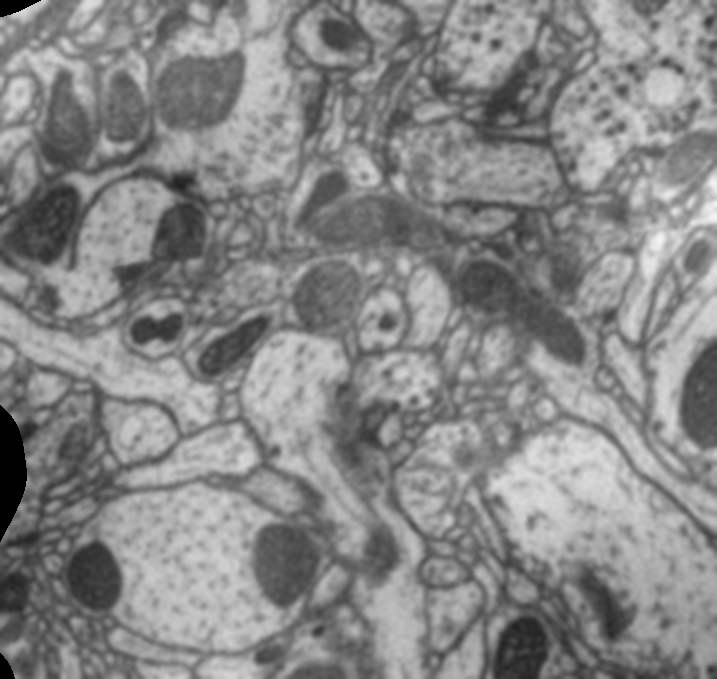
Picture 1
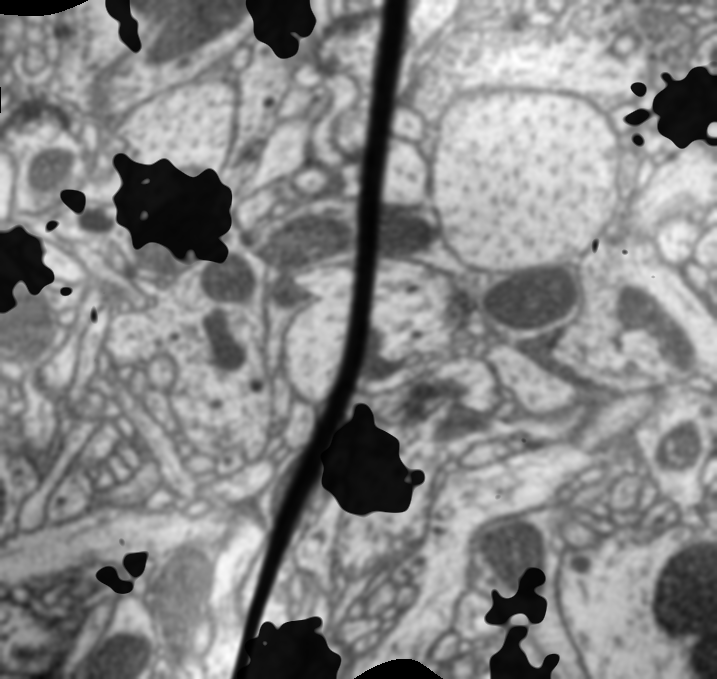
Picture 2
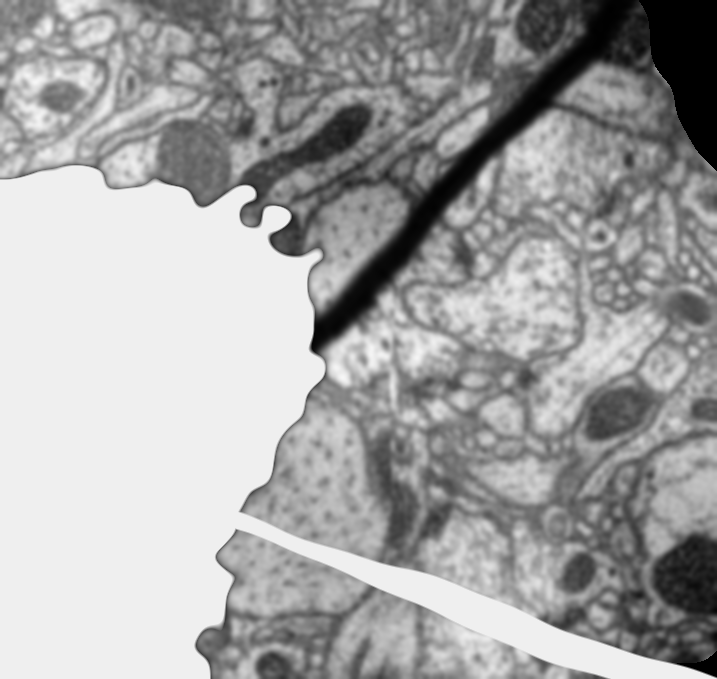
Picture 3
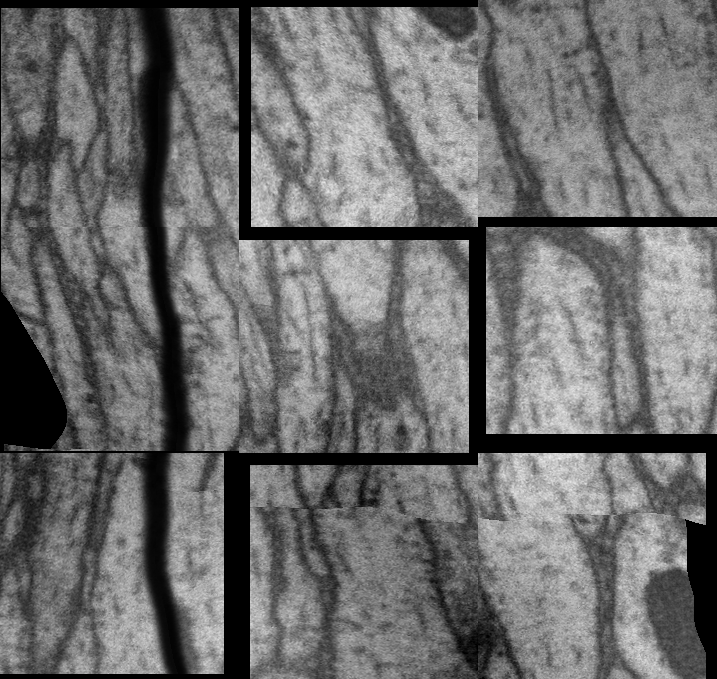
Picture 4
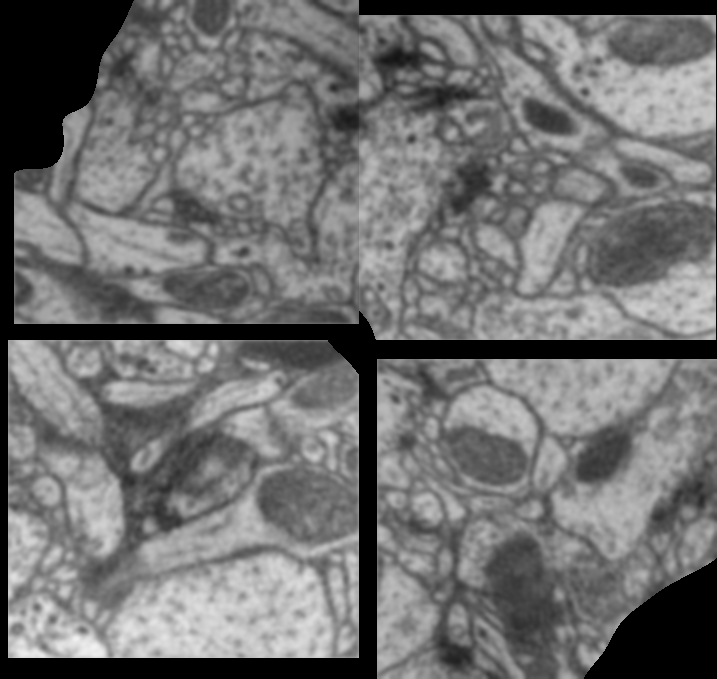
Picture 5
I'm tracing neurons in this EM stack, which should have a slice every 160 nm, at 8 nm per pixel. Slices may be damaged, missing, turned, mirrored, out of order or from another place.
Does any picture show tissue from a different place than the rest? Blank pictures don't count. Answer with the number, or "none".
4

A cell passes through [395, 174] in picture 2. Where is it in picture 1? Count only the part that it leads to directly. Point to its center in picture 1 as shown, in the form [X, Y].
[135, 433]

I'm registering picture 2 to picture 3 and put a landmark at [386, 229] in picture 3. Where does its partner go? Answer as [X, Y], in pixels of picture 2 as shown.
[317, 389]

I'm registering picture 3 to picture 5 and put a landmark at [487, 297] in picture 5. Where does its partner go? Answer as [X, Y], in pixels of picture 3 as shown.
[197, 39]

